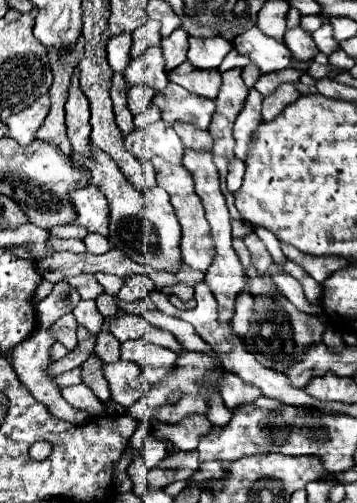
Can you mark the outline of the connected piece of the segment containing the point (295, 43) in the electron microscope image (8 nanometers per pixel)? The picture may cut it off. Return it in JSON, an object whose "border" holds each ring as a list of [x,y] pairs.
{"border":[[[300,26],[286,31],[286,46],[292,50],[296,62],[312,60],[320,52],[312,40],[312,34],[302,30]]]}

